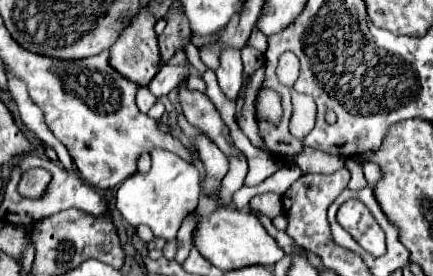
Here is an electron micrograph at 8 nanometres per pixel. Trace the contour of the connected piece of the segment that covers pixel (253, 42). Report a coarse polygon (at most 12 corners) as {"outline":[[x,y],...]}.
{"outline":[[255,28],[247,46],[265,52],[267,38]]}

